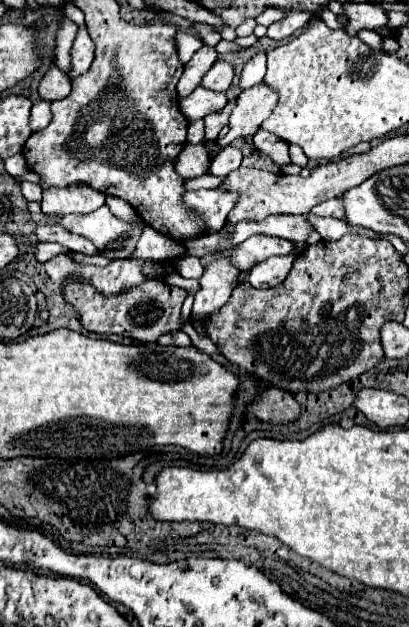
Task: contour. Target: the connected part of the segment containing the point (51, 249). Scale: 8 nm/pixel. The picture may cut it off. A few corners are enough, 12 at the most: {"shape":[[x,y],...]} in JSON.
{"shape":[[38,244],[34,248],[38,262],[56,254],[68,254],[58,244]]}

